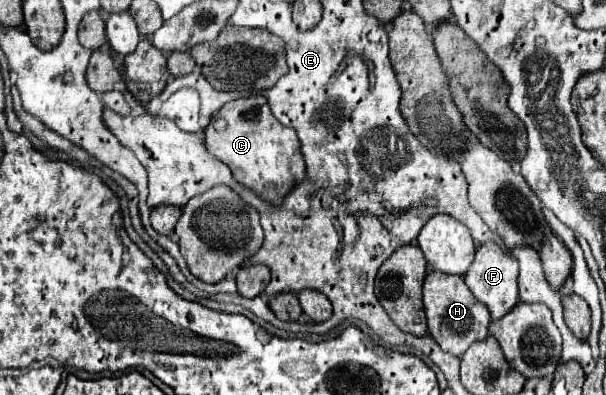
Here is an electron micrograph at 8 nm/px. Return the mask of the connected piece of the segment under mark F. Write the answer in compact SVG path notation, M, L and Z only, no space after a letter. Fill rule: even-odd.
M486 242L476 250L476 258L470 264L466 272L466 286L472 290L472 294L488 306L492 320L502 318L506 312L514 308L514 302L518 302L518 260L510 254L506 254L496 242Z

